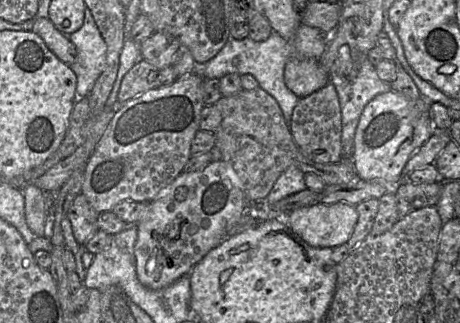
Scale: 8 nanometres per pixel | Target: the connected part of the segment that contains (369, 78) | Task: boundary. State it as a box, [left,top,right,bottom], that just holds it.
[330,56,391,159]

